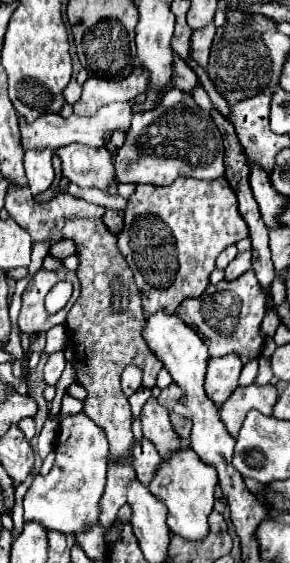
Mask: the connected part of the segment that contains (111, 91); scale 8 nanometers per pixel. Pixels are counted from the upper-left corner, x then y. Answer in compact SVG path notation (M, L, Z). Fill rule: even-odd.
M137 66L127 78L119 82L101 80L97 76L91 76L83 84L83 96L73 106L75 114L79 116L93 116L99 108L107 106L109 102L131 102L139 92L147 90L147 72Z

